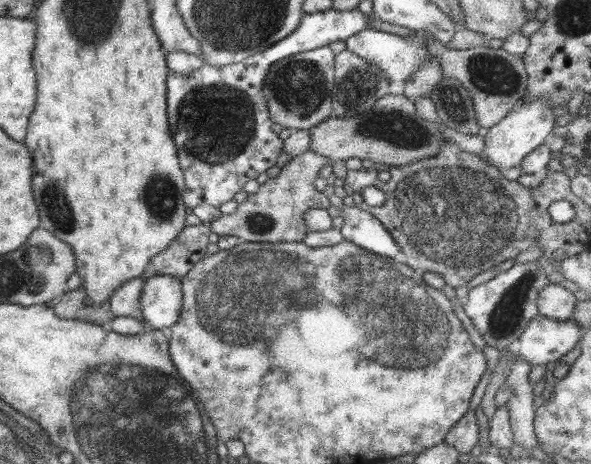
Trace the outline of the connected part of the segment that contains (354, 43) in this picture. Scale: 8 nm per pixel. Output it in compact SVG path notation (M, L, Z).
M366 29L352 34L344 41L349 52L375 65L379 71L383 71L388 83L397 81L405 83L409 79L409 75L419 69L421 61L432 58L426 50L426 46L421 44L425 37L431 37L430 34L423 32L423 30L414 31L413 34L414 36L411 34L410 36L399 36L384 31Z

